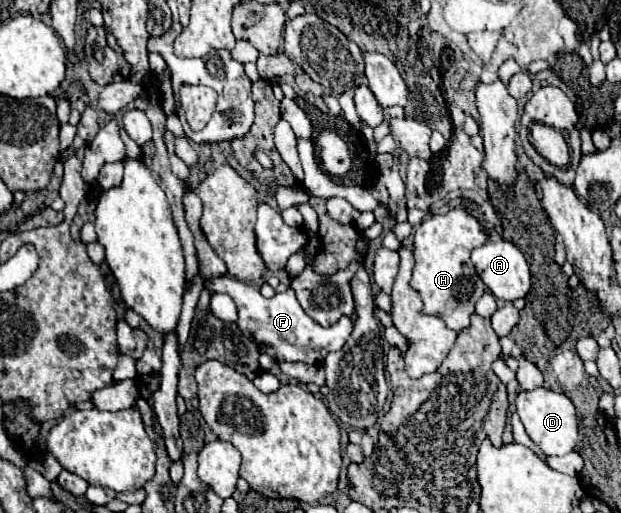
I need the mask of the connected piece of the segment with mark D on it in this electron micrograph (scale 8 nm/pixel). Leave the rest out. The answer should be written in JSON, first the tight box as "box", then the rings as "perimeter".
{"box":[516,388,578,456],"perimeter":[[[546,388],[520,392],[516,400],[516,408],[528,436],[532,438],[532,442],[540,446],[540,450],[546,456],[564,456],[574,450],[576,440],[578,440],[578,418],[576,418],[574,404],[564,394],[558,394]]]}

